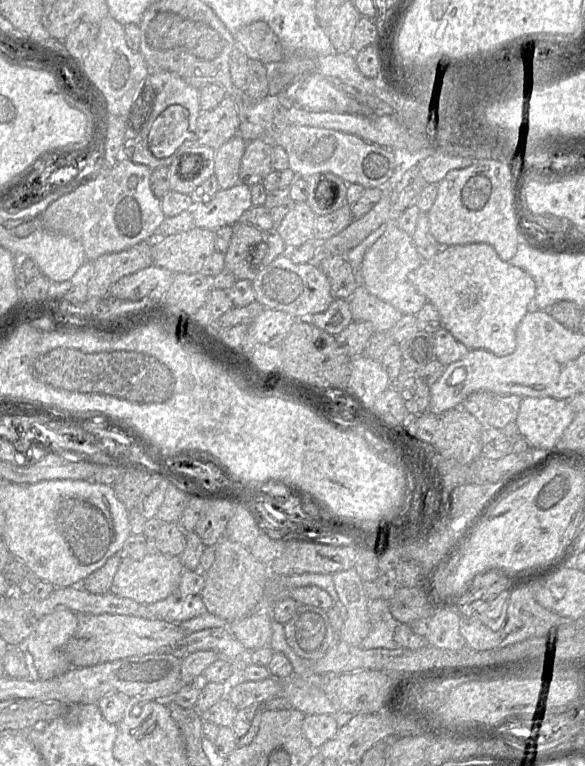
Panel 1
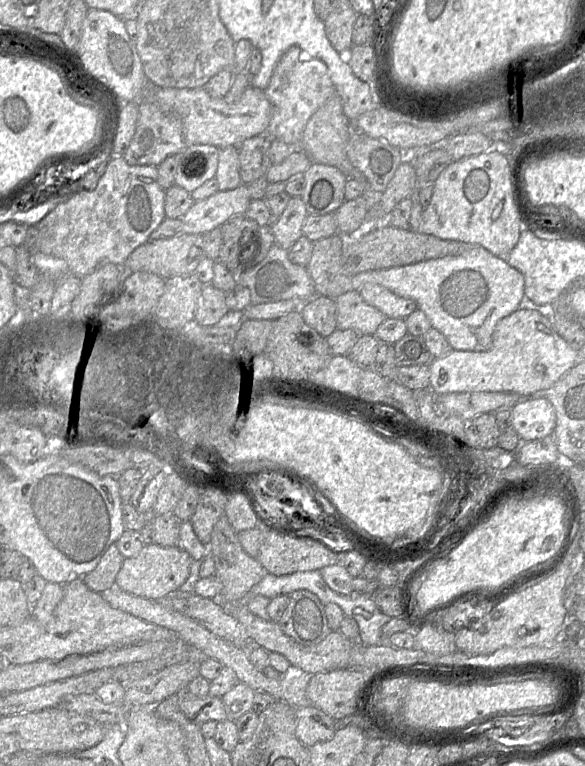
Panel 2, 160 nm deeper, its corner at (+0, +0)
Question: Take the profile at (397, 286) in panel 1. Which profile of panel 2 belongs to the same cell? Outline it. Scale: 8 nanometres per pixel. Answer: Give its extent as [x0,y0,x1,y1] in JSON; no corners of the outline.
[358,283,418,319]

